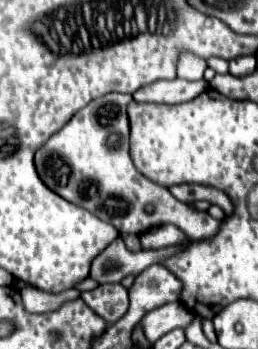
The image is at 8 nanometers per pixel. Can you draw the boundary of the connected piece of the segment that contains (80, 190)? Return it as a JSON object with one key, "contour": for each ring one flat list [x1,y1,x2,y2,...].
{"contour":[[106,94,92,100,82,110,82,138,80,112,76,112,58,134,38,148,34,162,40,180,64,200,86,208,104,222,110,222,120,234,136,234,160,224,176,224,194,240,214,236,220,226,218,220,208,212,198,212,176,200,168,188,144,178,132,164,128,154,126,116,130,100,130,94]]}

